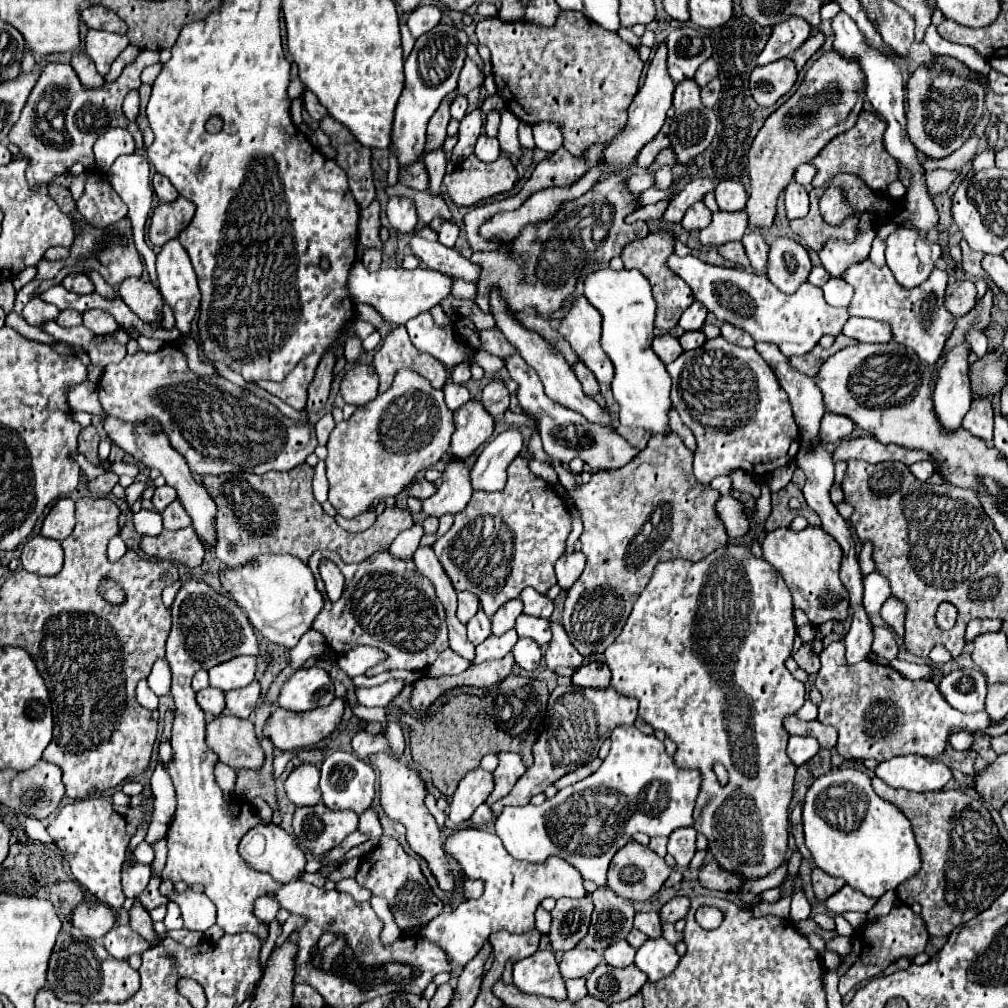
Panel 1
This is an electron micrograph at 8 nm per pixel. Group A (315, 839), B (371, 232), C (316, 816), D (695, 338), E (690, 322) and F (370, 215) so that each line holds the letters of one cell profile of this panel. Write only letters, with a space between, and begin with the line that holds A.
A C
B F
D
E

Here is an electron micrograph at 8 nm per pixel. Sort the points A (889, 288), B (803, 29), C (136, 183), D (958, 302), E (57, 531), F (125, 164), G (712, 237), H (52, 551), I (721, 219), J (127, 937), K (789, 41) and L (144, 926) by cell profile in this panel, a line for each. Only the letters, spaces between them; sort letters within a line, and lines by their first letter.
A
B K
C F
D
E
G I
H
J
L

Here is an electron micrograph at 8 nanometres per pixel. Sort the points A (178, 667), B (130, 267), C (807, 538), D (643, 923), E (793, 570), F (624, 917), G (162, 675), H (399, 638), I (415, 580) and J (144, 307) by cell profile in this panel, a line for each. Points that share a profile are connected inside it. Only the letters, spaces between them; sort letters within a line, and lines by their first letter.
A
B
C E
D
F
G
H I
J

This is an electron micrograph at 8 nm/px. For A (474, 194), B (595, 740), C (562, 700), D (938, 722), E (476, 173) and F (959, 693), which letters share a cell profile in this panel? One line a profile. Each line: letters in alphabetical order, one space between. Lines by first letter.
A E
B C
D
F

